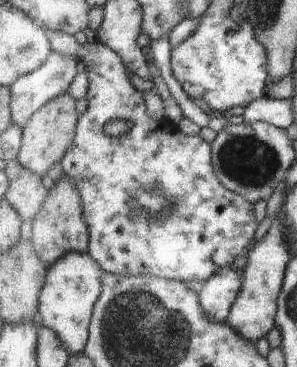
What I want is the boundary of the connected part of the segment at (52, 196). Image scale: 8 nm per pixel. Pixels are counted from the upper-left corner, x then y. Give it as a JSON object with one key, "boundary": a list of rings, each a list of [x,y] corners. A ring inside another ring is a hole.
{"boundary":[[[66,174],[57,186],[49,192],[40,216],[33,222],[33,238],[37,254],[44,260],[45,266],[51,269],[66,254],[87,252],[92,245],[92,234],[87,220],[84,218],[84,199],[76,183]]]}

